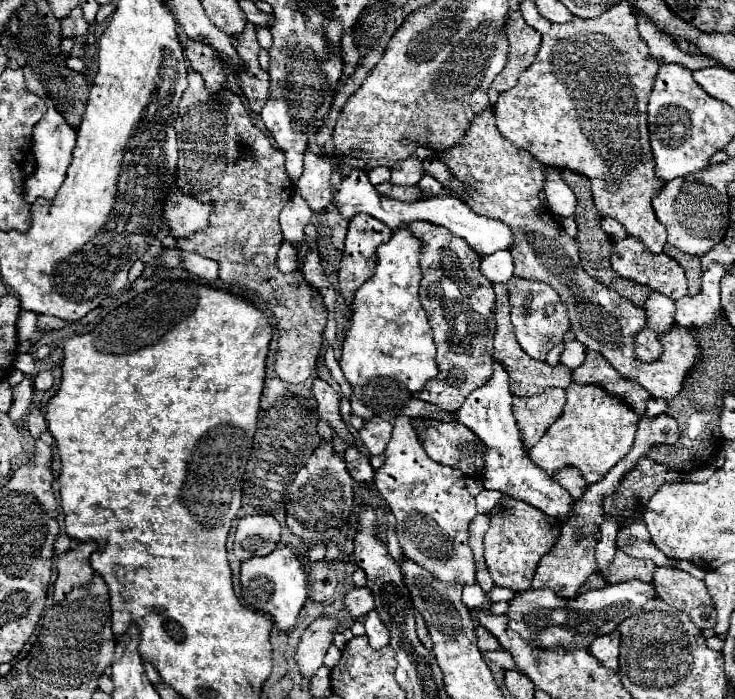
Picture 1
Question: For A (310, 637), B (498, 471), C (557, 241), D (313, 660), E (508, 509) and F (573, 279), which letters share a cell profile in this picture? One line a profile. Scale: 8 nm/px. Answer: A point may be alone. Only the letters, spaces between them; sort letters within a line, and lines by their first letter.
A D
B
C F
E

